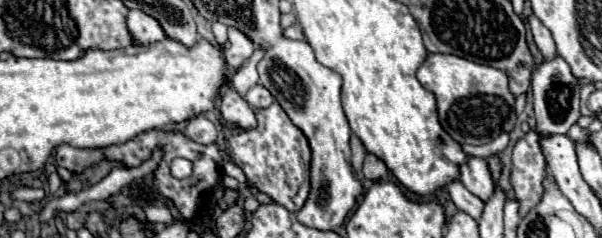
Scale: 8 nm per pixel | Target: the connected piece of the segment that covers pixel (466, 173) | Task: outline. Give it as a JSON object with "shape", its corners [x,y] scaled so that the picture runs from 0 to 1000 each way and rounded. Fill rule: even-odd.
{"shape":[[[777,660],[777,676],[767,685],[764,761],[781,811],[797,828],[801,845],[807,845],[821,803],[821,761],[814,744],[807,668],[801,660]]]}

